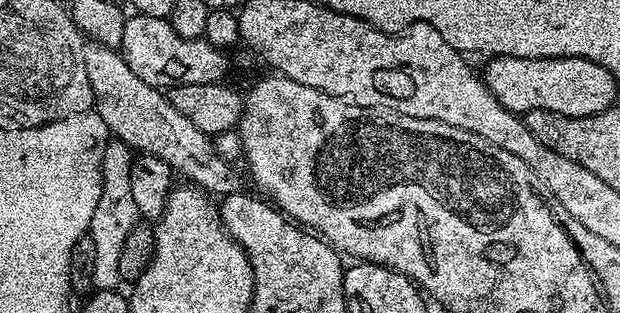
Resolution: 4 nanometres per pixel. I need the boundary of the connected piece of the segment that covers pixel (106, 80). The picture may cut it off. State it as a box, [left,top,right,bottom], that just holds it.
[83,40,241,198]

